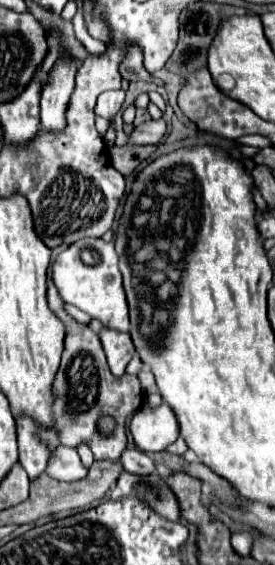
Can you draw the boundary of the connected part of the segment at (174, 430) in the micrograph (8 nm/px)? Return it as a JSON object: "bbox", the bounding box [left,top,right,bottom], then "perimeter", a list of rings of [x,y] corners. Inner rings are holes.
{"bbox":[129,404,179,452],"perimeter":[[[167,404],[139,408],[131,418],[129,430],[143,452],[161,452],[179,438],[179,422]]]}

